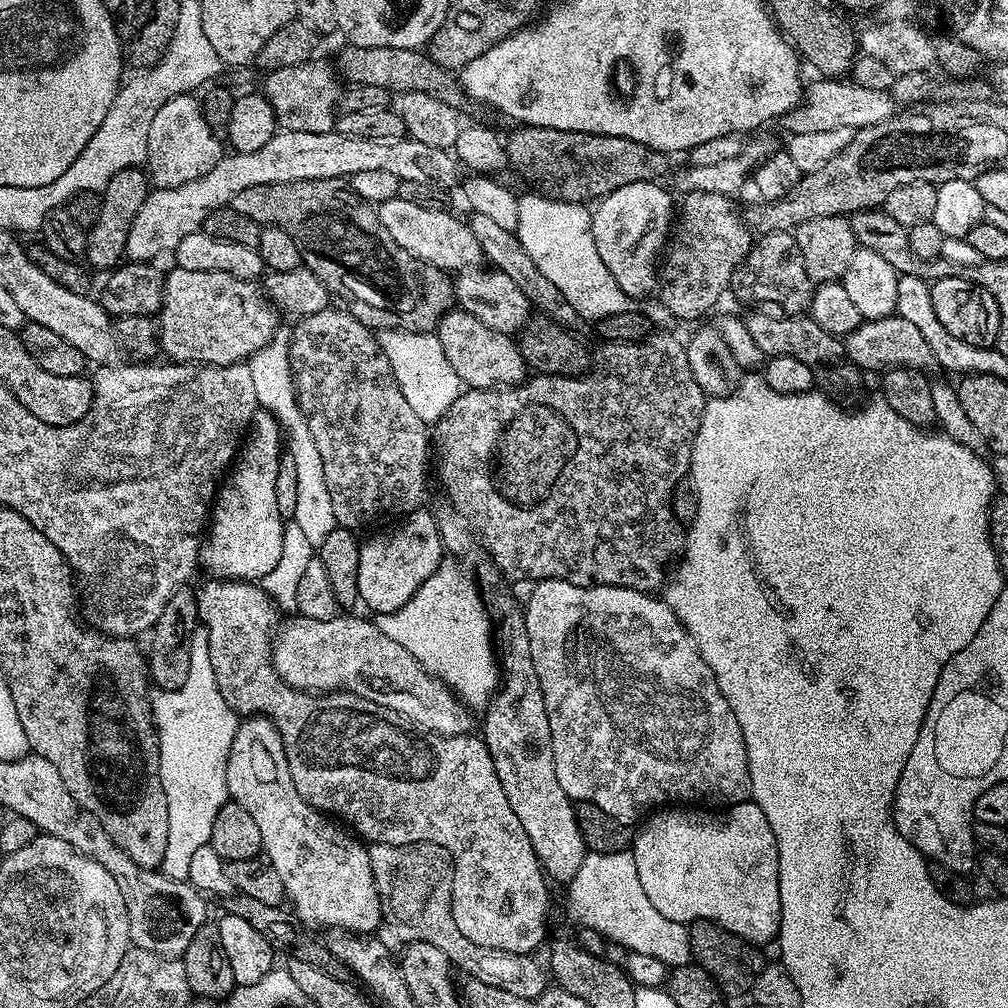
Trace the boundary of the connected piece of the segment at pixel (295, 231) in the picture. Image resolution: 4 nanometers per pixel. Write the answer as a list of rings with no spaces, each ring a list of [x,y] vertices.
[[[343,179],[250,186],[250,190],[242,190],[242,194],[232,199],[230,207],[258,224],[286,230],[286,234],[290,234],[298,246],[303,267],[318,274],[329,293],[340,292],[345,300],[341,301],[348,311],[373,330],[432,332],[440,319],[453,311],[453,277],[445,269],[422,262],[422,258],[414,258],[410,250],[402,250],[402,246],[390,238],[386,226],[382,226],[376,208],[361,198]]]

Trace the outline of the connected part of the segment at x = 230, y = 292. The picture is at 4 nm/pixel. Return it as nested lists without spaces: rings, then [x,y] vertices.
[[[173,267],[171,271],[164,278],[164,304],[158,313],[160,346],[169,361],[197,366],[239,364],[262,350],[262,346],[266,346],[277,335],[277,309],[259,283],[234,278],[225,272],[182,270],[178,267]]]

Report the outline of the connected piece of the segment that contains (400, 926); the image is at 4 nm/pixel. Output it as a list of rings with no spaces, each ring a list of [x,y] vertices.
[[[373,844],[367,845],[370,854],[370,870],[374,874],[374,884],[380,899],[380,915],[385,925],[389,924],[395,934],[404,942],[430,942],[430,946],[438,946],[442,954],[457,969],[465,973],[465,977],[486,982],[486,986],[494,986],[506,990],[510,994],[518,994],[518,998],[526,998],[533,1002],[550,987],[550,976],[545,965],[535,959],[535,955],[519,956],[506,950],[494,950],[490,946],[478,946],[478,942],[470,942],[462,930],[458,930],[458,922],[454,922],[452,913],[452,883],[454,882],[454,861],[452,855],[437,844]]]

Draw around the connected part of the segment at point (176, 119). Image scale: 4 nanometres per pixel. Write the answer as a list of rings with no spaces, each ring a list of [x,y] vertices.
[[[185,94],[170,98],[158,114],[154,114],[154,122],[150,122],[150,136],[146,171],[151,183],[158,188],[173,188],[182,186],[184,182],[194,182],[194,178],[202,178],[206,170],[214,170],[222,155],[222,141],[206,126],[206,118],[200,109],[200,100],[195,95]]]

